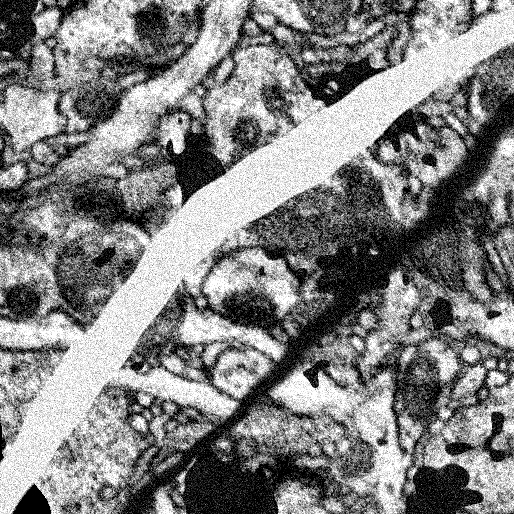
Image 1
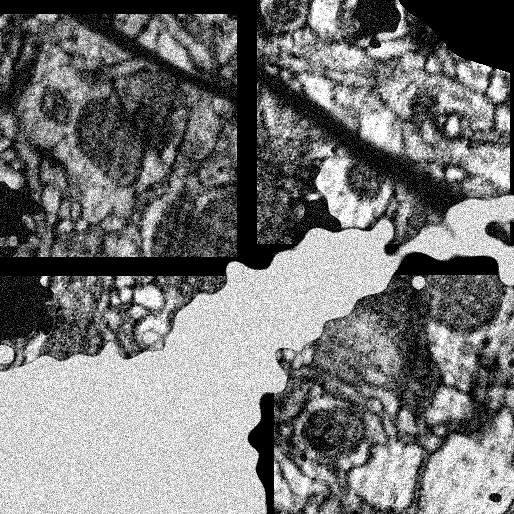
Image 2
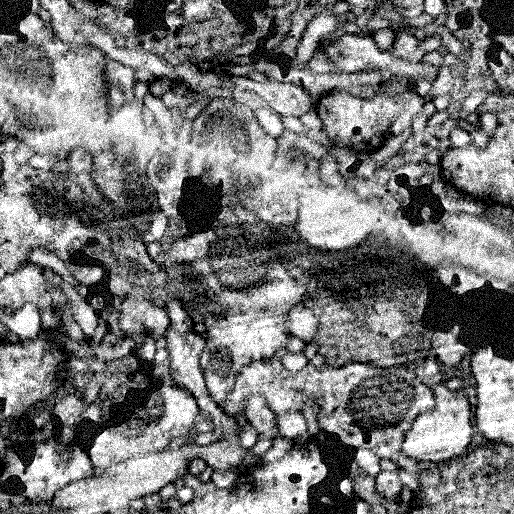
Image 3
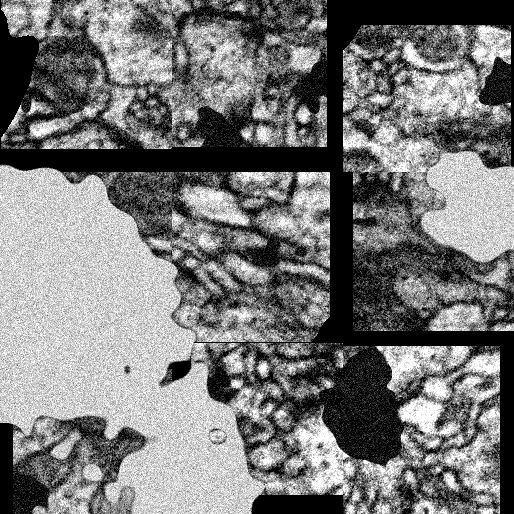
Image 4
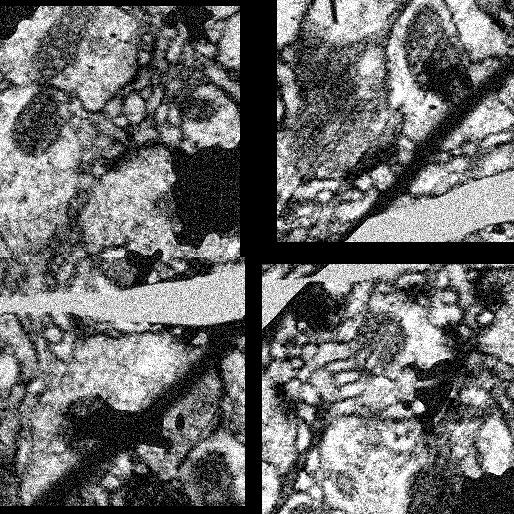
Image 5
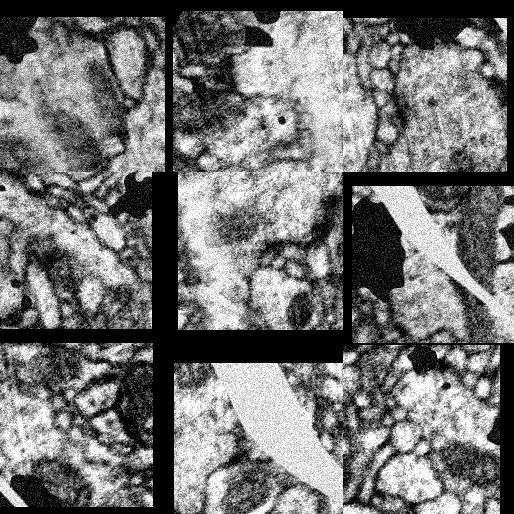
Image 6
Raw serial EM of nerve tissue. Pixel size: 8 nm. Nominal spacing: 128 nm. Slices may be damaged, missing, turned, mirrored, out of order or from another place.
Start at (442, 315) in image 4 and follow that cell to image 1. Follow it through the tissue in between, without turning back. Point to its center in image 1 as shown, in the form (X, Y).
(11, 177)

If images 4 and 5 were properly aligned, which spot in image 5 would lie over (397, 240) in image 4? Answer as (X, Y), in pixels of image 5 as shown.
(368, 101)

